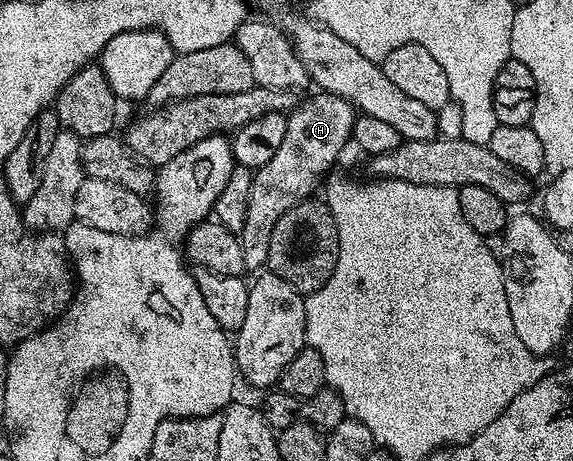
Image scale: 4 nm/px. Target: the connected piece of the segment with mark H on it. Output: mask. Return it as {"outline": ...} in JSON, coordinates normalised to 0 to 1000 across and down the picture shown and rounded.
{"outline":[[[551,202],[546,215],[538,215],[510,234],[503,249],[499,271],[499,297],[485,321],[485,332],[464,349],[464,358],[445,364],[440,382],[440,408],[436,410],[436,445],[429,445],[429,475],[422,497],[415,503],[422,531],[422,566],[428,581],[440,592],[452,590],[468,568],[471,549],[471,505],[478,505],[478,488],[499,453],[520,445],[529,432],[539,430],[551,403],[560,403],[567,386],[565,375],[578,362],[579,351],[600,328],[600,317],[609,317],[614,297],[614,273],[625,247],[620,232],[597,210],[571,202]]]}

